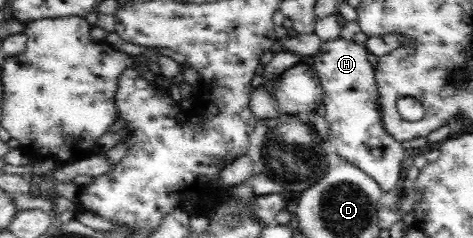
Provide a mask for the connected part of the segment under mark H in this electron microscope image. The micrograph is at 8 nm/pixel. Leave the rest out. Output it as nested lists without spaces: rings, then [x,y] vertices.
[[[337,37],[337,39],[321,43],[319,51],[310,58],[310,65],[315,74],[319,76],[324,89],[322,103],[326,109],[324,120],[328,125],[329,141],[335,146],[341,157],[344,157],[349,163],[355,164],[373,178],[383,193],[391,191],[401,181],[401,161],[403,161],[406,148],[393,136],[389,136],[383,128],[379,92],[377,92],[377,84],[375,84],[374,68],[368,61],[368,51],[363,44],[355,43],[352,39]]]

